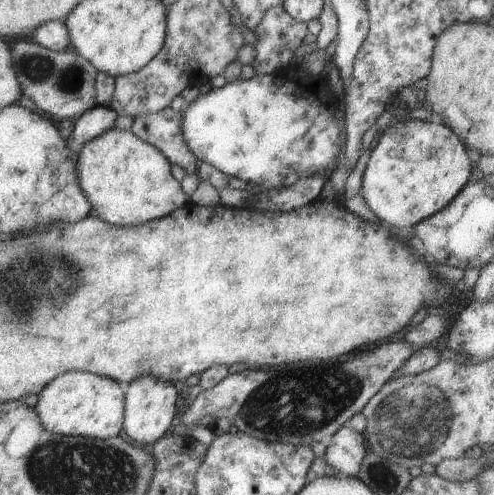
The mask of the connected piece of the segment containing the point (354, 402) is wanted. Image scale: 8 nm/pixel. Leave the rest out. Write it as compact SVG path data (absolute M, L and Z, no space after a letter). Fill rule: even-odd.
M384 342L376 350L356 353L352 360L344 360L340 364L328 366L312 366L312 361L301 361L290 364L276 364L271 370L246 370L238 374L230 374L217 386L202 390L193 401L184 405L181 422L188 427L196 428L198 420L204 416L226 418L235 425L239 432L252 438L266 442L288 443L311 447L314 442L328 441L345 423L364 409L370 398L377 394L386 382L402 368L410 359L415 347L407 342Z

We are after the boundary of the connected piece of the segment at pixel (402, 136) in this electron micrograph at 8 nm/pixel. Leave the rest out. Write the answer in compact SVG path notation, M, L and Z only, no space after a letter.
M420 119L391 123L379 134L372 145L372 154L370 154L368 166L364 170L362 189L359 195L380 221L386 221L391 227L414 227L422 220L449 206L450 202L469 182L470 175L476 165L468 157L467 149L464 142L446 124L438 125Z

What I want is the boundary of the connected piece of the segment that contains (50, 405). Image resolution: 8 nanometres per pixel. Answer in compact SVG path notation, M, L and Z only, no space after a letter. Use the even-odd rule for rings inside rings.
M66 372L46 384L39 397L36 412L50 433L98 440L123 435L125 390L117 380L88 372Z

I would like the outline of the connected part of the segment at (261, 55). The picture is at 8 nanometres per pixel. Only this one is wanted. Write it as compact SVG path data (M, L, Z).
M272 6L266 10L254 32L256 32L256 41L253 45L256 56L251 66L256 75L266 75L277 73L280 69L294 63L294 51L305 45L304 40L309 34L309 28L306 23L295 20L287 14L284 6Z

